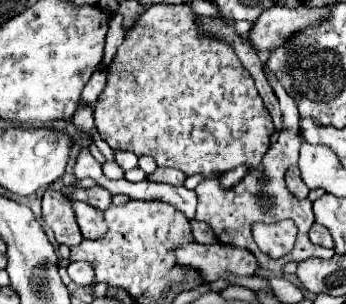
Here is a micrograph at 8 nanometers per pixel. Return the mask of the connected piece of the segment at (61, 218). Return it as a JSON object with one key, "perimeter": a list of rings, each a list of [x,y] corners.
{"perimeter":[[[48,188],[42,196],[42,216],[44,222],[52,228],[56,242],[74,246],[82,242],[80,228],[76,224],[70,200],[60,192],[60,188]]]}

